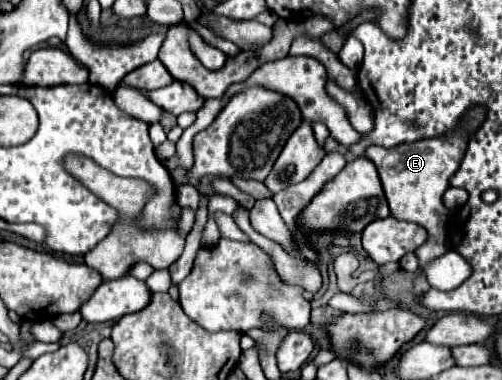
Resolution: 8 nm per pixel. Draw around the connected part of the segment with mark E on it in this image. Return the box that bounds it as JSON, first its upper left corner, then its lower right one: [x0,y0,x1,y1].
[366,107,486,269]

